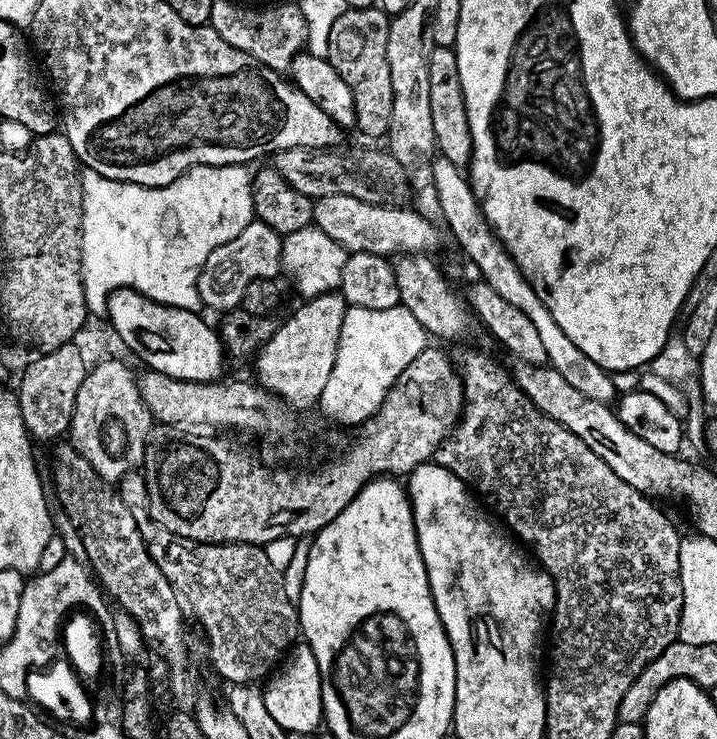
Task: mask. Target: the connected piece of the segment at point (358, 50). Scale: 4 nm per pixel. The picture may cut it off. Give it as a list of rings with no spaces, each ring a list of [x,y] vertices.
[[[379,6],[349,7],[330,30],[327,59],[342,74],[342,82],[354,94],[355,127],[364,136],[387,137],[390,113],[394,107],[394,89],[390,86],[390,62],[386,62],[386,34],[390,16]]]

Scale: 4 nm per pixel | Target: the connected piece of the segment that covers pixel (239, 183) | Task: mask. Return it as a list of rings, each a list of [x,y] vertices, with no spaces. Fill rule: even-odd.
[[[199,164],[197,168],[192,168],[188,172],[183,172],[174,182],[170,182],[161,188],[143,188],[137,184],[127,184],[121,180],[111,180],[102,178],[94,170],[84,168],[80,174],[82,182],[82,286],[86,290],[86,306],[93,317],[103,317],[108,311],[108,295],[119,288],[132,288],[135,292],[140,292],[146,298],[150,298],[159,304],[165,304],[171,308],[181,308],[182,310],[197,311],[201,307],[200,295],[198,294],[198,278],[206,258],[210,258],[212,251],[226,242],[230,238],[238,238],[242,230],[254,218],[252,211],[252,178],[253,173],[247,172],[247,167],[239,164]]]

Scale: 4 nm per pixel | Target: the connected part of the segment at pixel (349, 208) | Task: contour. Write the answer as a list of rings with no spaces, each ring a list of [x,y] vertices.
[[[346,194],[327,196],[315,201],[312,206],[312,218],[315,227],[322,230],[322,234],[330,234],[334,242],[338,242],[349,253],[365,252],[385,258],[395,257],[397,254],[432,254],[436,248],[436,232],[433,221],[415,212],[408,206],[389,206],[387,204],[371,204],[362,202],[358,198],[350,198]]]

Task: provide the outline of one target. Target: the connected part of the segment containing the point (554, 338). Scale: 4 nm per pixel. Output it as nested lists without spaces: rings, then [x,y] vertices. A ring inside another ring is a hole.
[[[437,155],[433,160],[432,173],[434,174],[434,188],[438,190],[438,204],[443,223],[448,223],[453,238],[460,243],[461,248],[468,255],[469,262],[480,271],[479,279],[483,283],[494,286],[494,291],[505,302],[511,302],[518,310],[522,310],[522,314],[526,314],[526,318],[530,318],[530,323],[537,328],[542,347],[548,355],[548,364],[554,370],[558,370],[558,374],[562,374],[562,378],[566,378],[566,382],[570,382],[574,390],[579,390],[586,397],[594,398],[603,404],[613,401],[618,393],[611,375],[598,366],[592,358],[583,354],[582,350],[578,350],[578,346],[574,346],[574,342],[570,342],[566,334],[562,334],[562,326],[554,322],[542,298],[534,294],[530,282],[520,273],[514,258],[506,251],[502,241],[496,237],[492,227],[488,225],[488,220],[480,209],[480,202],[474,194],[469,177],[458,166],[454,166],[454,162],[450,162],[442,155]]]

